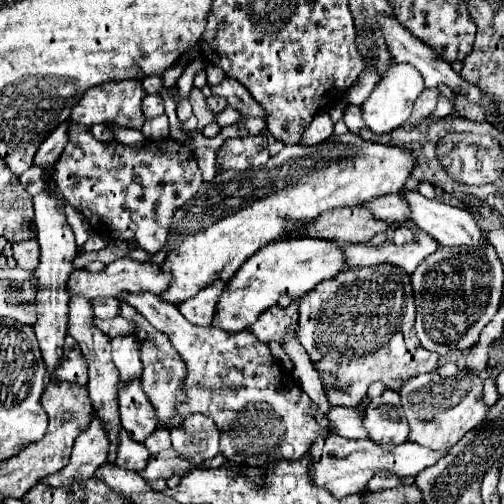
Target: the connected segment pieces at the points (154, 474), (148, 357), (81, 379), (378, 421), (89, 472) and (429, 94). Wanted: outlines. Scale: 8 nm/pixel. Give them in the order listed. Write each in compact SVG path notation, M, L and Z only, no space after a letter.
M171 448L171 450L159 452L157 456L151 456L149 464L139 474L145 480L157 480L157 478L169 478L171 474L185 476L187 468L189 468L189 462L181 460L177 456L177 452L173 452L173 448Z
M123 306L121 314L125 318L131 318L137 324L137 338L147 338L141 346L141 362L143 362L143 376L141 376L141 386L147 398L151 400L159 426L165 426L167 420L171 420L177 412L177 404L181 404L181 380L185 380L185 362L181 356L177 356L177 350L169 344L169 338L163 332L157 332L141 314L137 314L131 306Z
M67 338L63 350L63 362L55 370L55 376L71 384L87 384L87 364L83 362L83 352L77 342L73 338Z
M385 390L379 398L371 400L365 414L365 428L371 440L381 446L395 446L409 438L409 422L401 412L401 400L393 390Z
M93 408L93 418L89 422L89 428L85 428L85 432L77 436L69 464L61 472L47 476L43 482L49 486L61 486L61 484L71 484L75 480L87 480L95 474L95 470L101 464L105 464L107 452L109 452L109 436L97 416L97 410Z
M435 88L435 90L423 90L421 92L421 96L417 98L417 102L415 102L415 106L413 106L413 114L411 114L411 124L417 124L421 118L425 118L425 116L429 116L431 112L433 112L433 108L437 106L437 98L439 98L439 88Z

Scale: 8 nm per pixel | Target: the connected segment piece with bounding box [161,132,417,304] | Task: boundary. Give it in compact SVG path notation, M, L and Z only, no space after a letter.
M347 132L337 138L331 136L321 150L317 146L285 146L265 166L245 172L219 172L211 182L203 182L193 200L175 212L167 238L171 250L163 266L163 270L173 272L173 282L161 298L181 304L215 278L229 280L249 256L285 236L285 230L293 224L301 226L331 208L357 206L377 196L397 194L415 166L417 156L413 150L367 142L359 134Z

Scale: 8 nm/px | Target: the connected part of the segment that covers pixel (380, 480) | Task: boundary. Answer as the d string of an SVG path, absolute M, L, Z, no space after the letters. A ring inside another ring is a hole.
M383 472L383 474L373 476L373 478L369 480L367 488L369 488L371 492L377 492L377 490L383 490L383 488L395 488L397 484L399 484L399 478L397 478L395 474L387 474L387 472Z

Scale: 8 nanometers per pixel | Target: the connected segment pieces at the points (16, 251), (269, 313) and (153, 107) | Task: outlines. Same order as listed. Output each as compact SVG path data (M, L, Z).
M37 240L13 244L13 258L15 258L19 268L35 270L37 264L39 264L39 244L37 244Z
M299 298L291 300L291 304L287 308L275 306L275 308L267 308L255 324L251 324L247 330L253 332L261 342L269 344L269 342L285 342L285 336L295 336L297 338L297 308L299 308Z
M147 94L143 100L143 114L145 118L155 118L163 114L163 100L159 94Z

